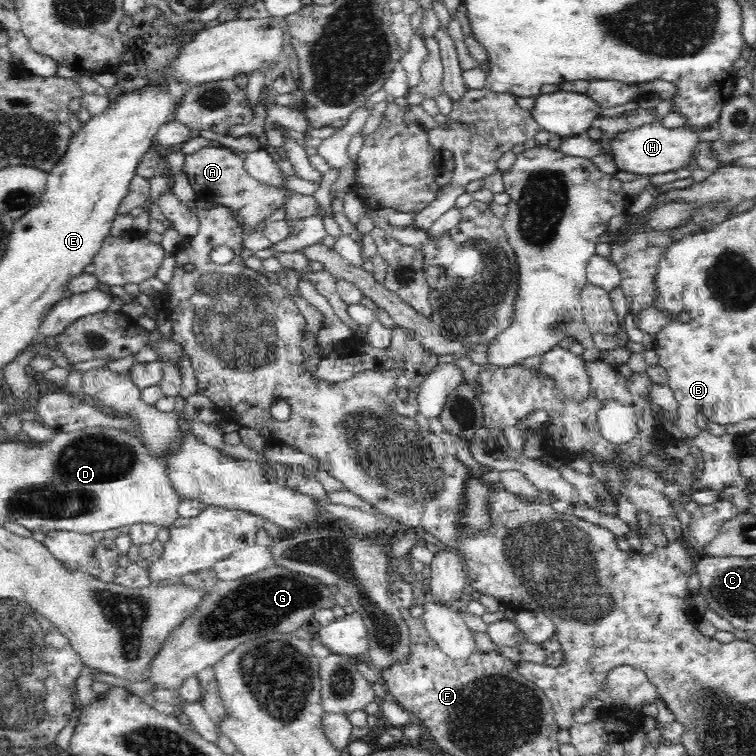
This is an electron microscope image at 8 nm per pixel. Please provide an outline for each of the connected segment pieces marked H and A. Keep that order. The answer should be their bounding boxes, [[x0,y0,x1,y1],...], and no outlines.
[[605,121,700,177],[182,143,286,238]]

